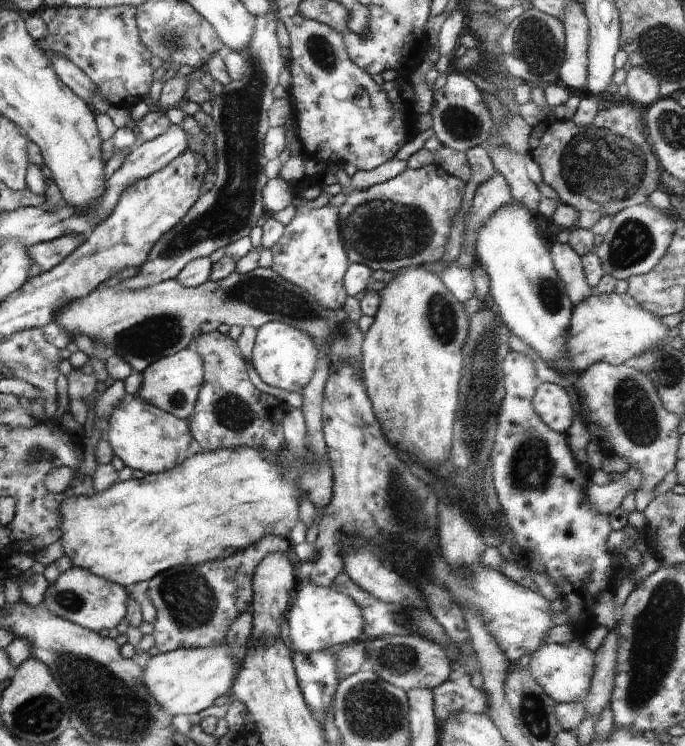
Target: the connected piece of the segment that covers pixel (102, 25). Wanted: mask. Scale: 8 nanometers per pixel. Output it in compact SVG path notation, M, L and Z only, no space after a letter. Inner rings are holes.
M108 6L108 8L45 7L41 11L41 16L46 25L46 36L40 38L44 50L73 62L96 84L100 96L104 96L110 105L130 110L136 103L148 96L156 62L150 50L140 40L134 6Z

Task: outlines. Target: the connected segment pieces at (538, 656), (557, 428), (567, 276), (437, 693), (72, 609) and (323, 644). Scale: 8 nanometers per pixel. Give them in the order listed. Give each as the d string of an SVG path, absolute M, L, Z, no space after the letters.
M572 640L568 644L544 643L533 652L527 669L536 684L554 700L555 703L582 702L592 686L594 672L594 653L588 650L581 640Z
M540 381L539 385L536 387L532 406L534 407L536 414L538 414L538 418L540 418L550 430L557 433L566 434L567 430L571 427L572 418L576 414L576 412L572 410L572 400L570 400L568 392L558 384L546 381Z
M556 242L551 247L554 268L566 286L573 305L592 296L593 288L586 282L581 256L569 243Z
M456 668L446 682L432 689L433 709L440 726L448 720L449 716L454 716L458 712L472 712L480 714L489 708L489 700L486 691L479 690L470 682L471 676L465 671Z
M73 566L60 573L55 583L49 585L42 602L52 614L76 623L78 626L99 631L116 628L118 624L124 622L128 596L127 587L92 574L90 570Z
M299 585L287 612L288 638L296 653L310 654L320 652L338 644L366 641L364 633L364 616L360 606L336 587Z

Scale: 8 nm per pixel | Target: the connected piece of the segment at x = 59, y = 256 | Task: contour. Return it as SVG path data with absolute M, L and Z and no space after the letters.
M80 234L64 235L48 242L29 246L26 254L32 264L36 264L41 272L46 272L70 256L84 241L84 236Z

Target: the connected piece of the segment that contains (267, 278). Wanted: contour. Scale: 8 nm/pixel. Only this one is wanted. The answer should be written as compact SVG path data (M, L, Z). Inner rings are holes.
M256 267L250 274L237 273L234 271L230 276L222 280L213 281L208 279L204 284L197 287L185 287L178 284L176 279L168 279L160 284L148 286L144 290L126 290L120 283L115 286L102 285L90 292L86 298L70 302L66 310L60 310L58 320L55 320L66 328L68 334L82 333L92 340L102 342L108 350L113 350L116 356L120 356L124 362L128 362L134 372L142 373L150 364L174 354L179 350L184 350L193 340L202 334L216 331L220 324L232 326L254 327L258 330L267 322L284 322L306 332L317 350L318 358L324 356L330 362L330 372L336 372L336 366L346 360L346 358L362 358L362 342L364 342L364 333L357 328L357 323L346 320L346 312L343 308L340 310L330 310L318 304L316 297L308 294L304 288L290 284L282 276L276 274L274 270L264 267Z

